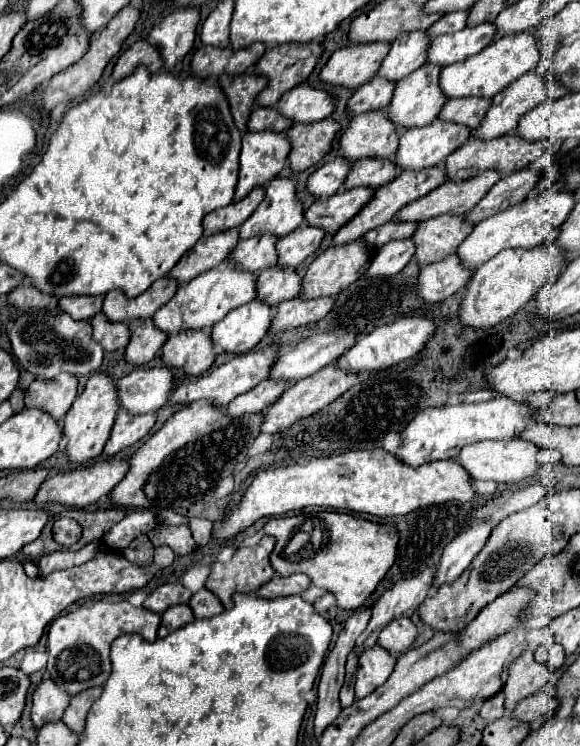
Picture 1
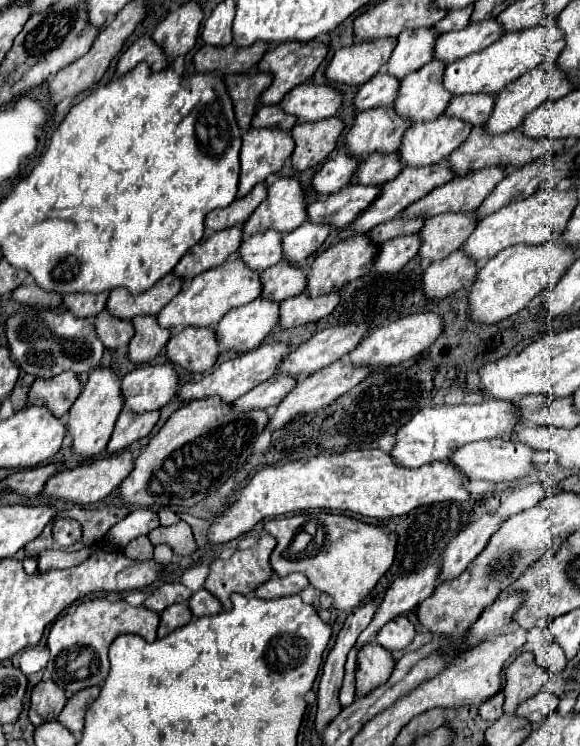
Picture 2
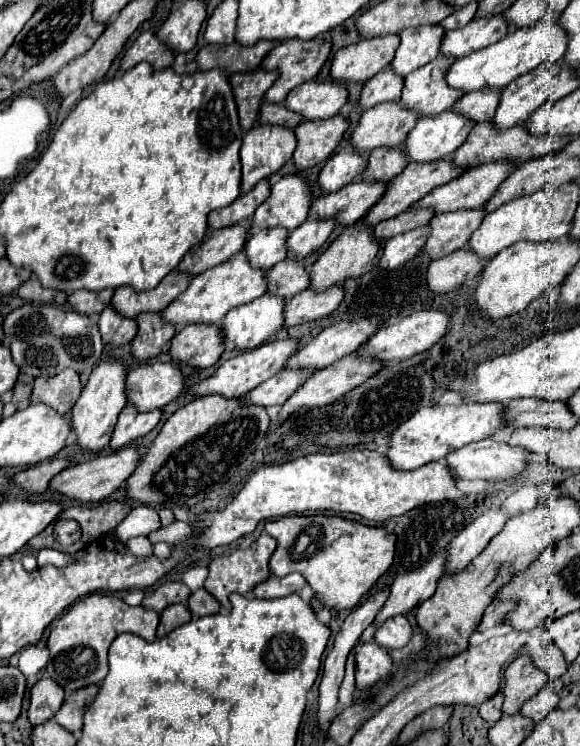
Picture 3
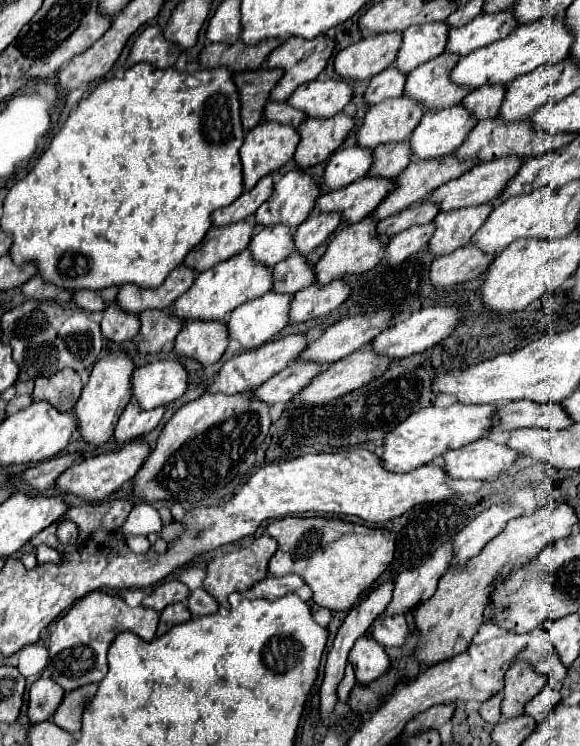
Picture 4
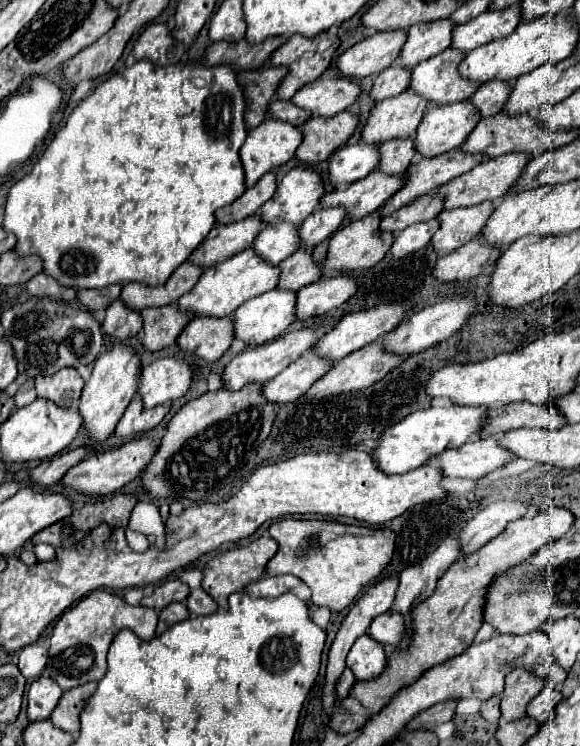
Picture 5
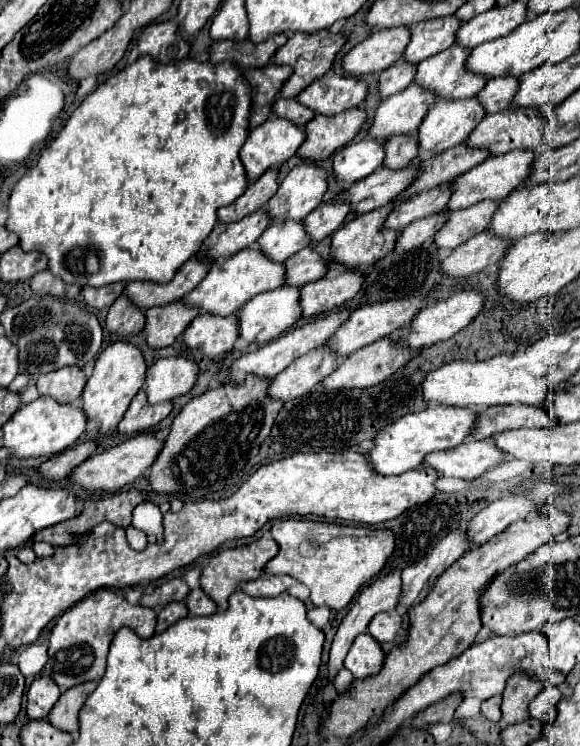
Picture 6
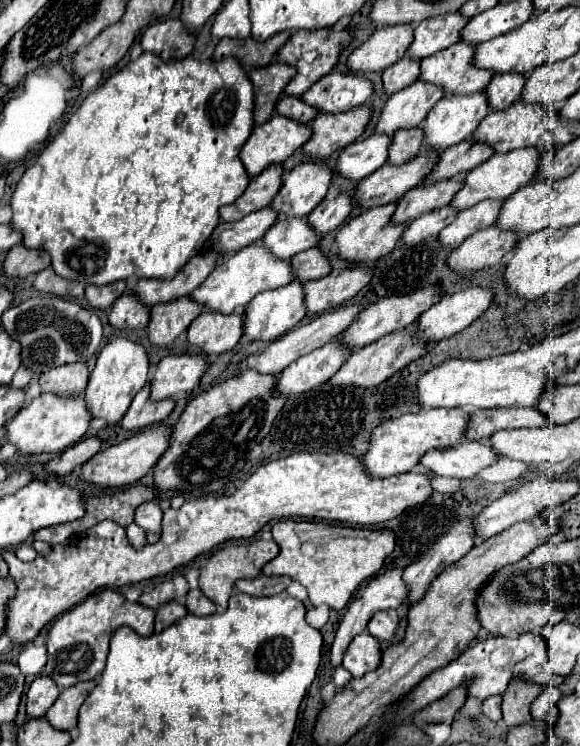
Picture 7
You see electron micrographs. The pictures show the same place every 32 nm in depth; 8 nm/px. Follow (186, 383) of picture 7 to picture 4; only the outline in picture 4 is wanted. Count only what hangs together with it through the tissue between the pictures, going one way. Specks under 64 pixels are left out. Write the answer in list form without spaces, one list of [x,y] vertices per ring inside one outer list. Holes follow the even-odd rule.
[[[156,360],[132,374],[132,398],[140,410],[166,406],[188,388],[188,374],[176,360]]]

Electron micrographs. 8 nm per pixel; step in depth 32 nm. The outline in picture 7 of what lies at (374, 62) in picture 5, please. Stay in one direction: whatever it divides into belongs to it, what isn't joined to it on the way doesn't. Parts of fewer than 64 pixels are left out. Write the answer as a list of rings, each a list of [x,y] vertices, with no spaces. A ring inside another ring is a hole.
[[[384,26],[378,28],[364,44],[360,44],[346,60],[346,68],[356,74],[382,72],[400,58],[404,58],[412,42],[412,26]]]

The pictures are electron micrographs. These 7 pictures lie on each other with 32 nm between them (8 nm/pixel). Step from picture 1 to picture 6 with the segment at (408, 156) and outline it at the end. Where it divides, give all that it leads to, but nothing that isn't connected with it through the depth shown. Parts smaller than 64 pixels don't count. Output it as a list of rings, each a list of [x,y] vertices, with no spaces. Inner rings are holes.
[[[472,98],[444,100],[444,104],[434,102],[418,128],[420,152],[436,156],[460,146],[482,118],[484,110]]]

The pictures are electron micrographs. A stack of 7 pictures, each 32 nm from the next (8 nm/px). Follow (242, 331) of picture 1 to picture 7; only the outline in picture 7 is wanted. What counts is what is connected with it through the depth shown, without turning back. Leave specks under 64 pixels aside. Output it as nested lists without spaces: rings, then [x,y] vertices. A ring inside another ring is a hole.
[[[292,282],[286,286],[280,286],[276,290],[260,292],[250,300],[250,304],[244,310],[244,338],[248,340],[260,340],[260,342],[270,342],[280,338],[284,332],[294,328],[298,322],[306,318],[304,312],[304,292],[300,282]]]

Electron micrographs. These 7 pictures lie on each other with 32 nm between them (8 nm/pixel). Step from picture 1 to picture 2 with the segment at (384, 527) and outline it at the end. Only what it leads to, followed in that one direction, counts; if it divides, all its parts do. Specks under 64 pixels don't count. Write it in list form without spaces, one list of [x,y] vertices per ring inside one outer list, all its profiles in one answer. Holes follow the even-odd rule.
[[[300,514],[300,516],[284,516],[284,518],[274,518],[264,524],[264,530],[278,540],[270,564],[272,570],[278,576],[288,576],[292,572],[306,574],[310,584],[334,598],[334,606],[338,610],[356,610],[362,600],[374,590],[378,580],[386,574],[386,570],[392,566],[394,556],[396,556],[396,532],[390,530],[388,526],[376,526],[376,524],[366,524],[362,520],[344,516],[344,514]],[[308,520],[318,520],[324,524],[328,538],[324,540],[324,546],[320,548],[318,556],[310,556],[310,560],[286,560],[284,552],[294,540],[296,532],[308,522]]]

